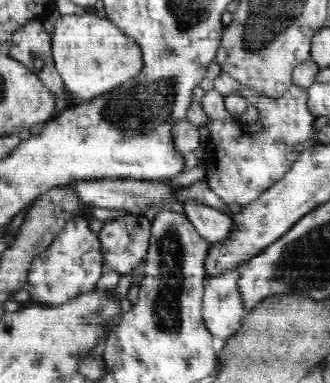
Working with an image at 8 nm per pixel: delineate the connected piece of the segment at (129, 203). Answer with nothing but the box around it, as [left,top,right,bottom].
[73,179,170,216]

